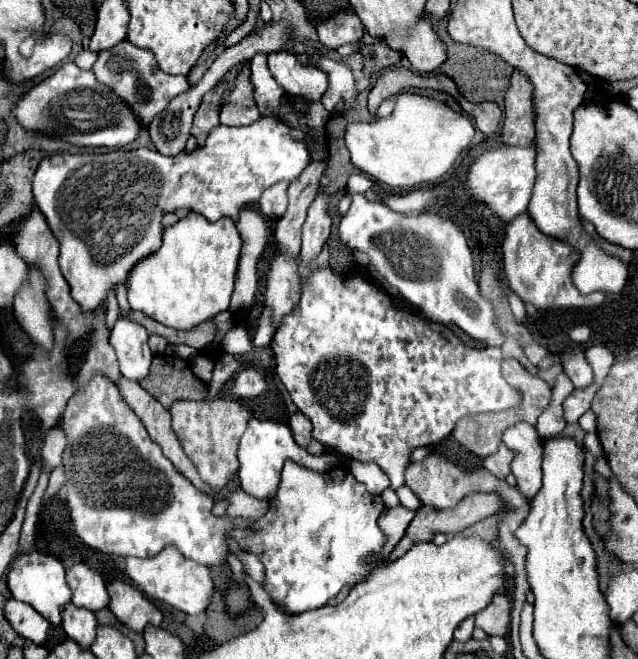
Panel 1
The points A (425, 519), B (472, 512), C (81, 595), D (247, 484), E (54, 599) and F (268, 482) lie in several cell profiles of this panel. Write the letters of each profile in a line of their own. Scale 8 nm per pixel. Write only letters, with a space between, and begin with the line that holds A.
A B
C
D F
E

